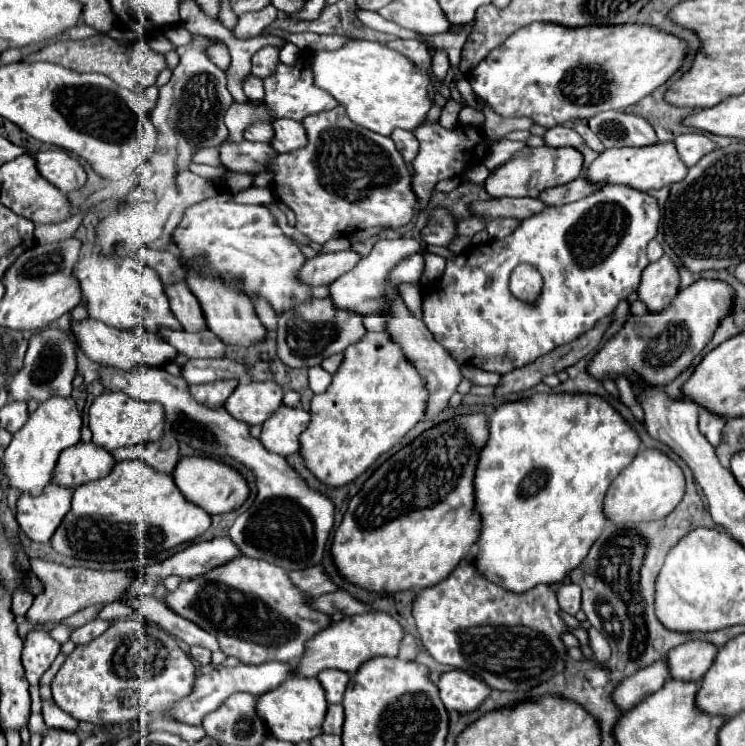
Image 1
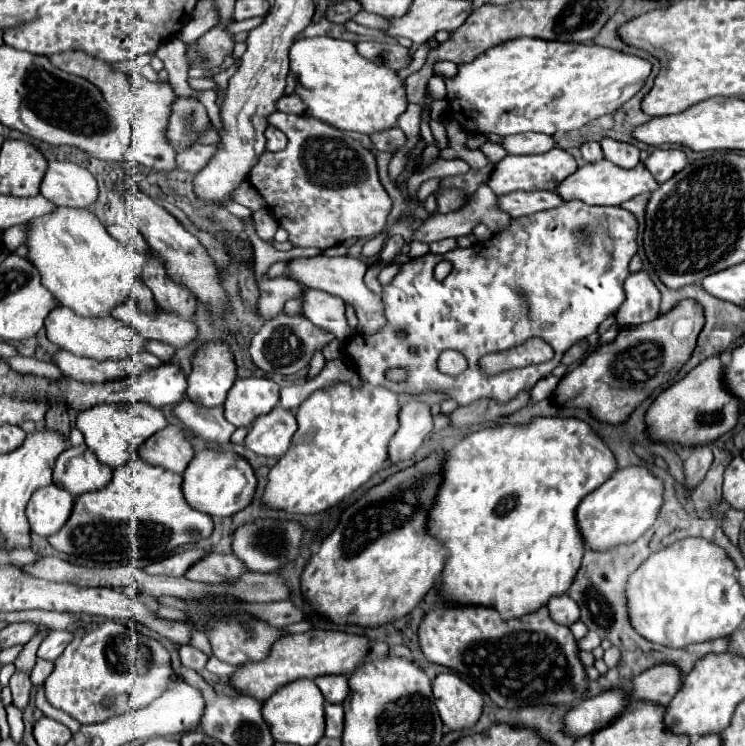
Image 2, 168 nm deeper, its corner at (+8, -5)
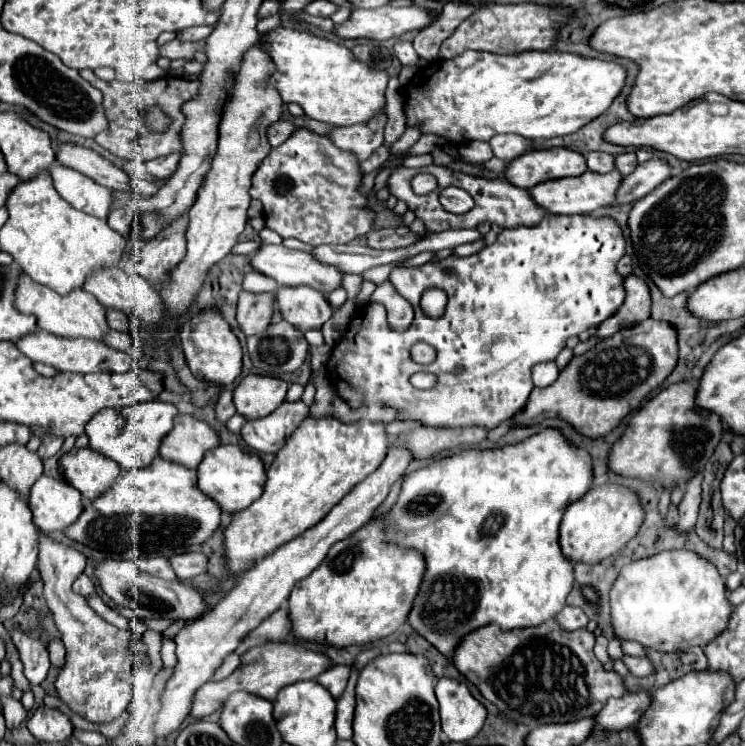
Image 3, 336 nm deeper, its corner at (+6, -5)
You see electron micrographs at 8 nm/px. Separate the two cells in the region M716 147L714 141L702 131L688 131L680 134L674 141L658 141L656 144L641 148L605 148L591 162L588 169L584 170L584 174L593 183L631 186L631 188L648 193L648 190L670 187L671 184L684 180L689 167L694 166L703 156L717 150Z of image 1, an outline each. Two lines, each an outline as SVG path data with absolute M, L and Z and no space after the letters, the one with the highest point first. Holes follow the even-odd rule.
M688 131L674 139L674 145L681 160L688 167L694 166L703 156L717 150L713 140L702 131Z
M658 141L656 144L641 148L605 148L591 162L588 169L584 170L584 174L593 183L631 186L631 188L648 193L648 190L670 187L671 184L684 180L688 170L689 167L681 160L674 141Z

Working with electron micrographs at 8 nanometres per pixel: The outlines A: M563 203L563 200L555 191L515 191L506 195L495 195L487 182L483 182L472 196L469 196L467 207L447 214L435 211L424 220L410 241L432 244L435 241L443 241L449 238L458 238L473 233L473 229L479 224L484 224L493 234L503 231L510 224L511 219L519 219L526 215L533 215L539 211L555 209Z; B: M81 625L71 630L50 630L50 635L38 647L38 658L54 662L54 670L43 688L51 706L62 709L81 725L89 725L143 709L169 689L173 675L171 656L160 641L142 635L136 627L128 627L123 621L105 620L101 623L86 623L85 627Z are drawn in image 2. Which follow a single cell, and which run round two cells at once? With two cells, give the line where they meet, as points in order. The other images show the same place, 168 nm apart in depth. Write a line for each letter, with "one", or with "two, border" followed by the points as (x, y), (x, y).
A: two, border (497, 196), (496, 205), (511, 218)
B: two, border (71, 630), (72, 637), (70, 642), (55, 661)

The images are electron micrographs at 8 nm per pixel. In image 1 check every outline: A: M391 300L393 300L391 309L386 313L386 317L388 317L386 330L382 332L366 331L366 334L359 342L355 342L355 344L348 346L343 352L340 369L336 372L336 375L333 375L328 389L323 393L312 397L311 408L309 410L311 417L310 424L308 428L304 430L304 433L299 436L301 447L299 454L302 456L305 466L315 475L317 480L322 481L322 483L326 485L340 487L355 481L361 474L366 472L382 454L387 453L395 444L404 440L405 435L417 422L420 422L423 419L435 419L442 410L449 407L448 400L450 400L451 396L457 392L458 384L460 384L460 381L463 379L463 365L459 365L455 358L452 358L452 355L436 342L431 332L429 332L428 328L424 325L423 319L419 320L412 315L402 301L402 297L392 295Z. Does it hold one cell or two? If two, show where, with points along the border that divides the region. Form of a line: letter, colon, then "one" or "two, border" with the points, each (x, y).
A: two, border (385, 331), (391, 335), (425, 381), (428, 391), (425, 418)

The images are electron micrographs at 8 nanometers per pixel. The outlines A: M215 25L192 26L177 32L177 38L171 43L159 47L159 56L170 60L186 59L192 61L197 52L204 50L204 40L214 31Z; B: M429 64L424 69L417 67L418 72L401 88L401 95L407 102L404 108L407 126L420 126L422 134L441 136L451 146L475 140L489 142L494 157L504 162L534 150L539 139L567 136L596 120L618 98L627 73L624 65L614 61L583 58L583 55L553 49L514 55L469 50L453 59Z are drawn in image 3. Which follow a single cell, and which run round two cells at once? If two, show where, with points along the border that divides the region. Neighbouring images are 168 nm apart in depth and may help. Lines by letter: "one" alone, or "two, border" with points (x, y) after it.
A: two, border (176, 38), (187, 41), (200, 39), (203, 41)
B: two, border (488, 141), (498, 133), (520, 134), (535, 141)

